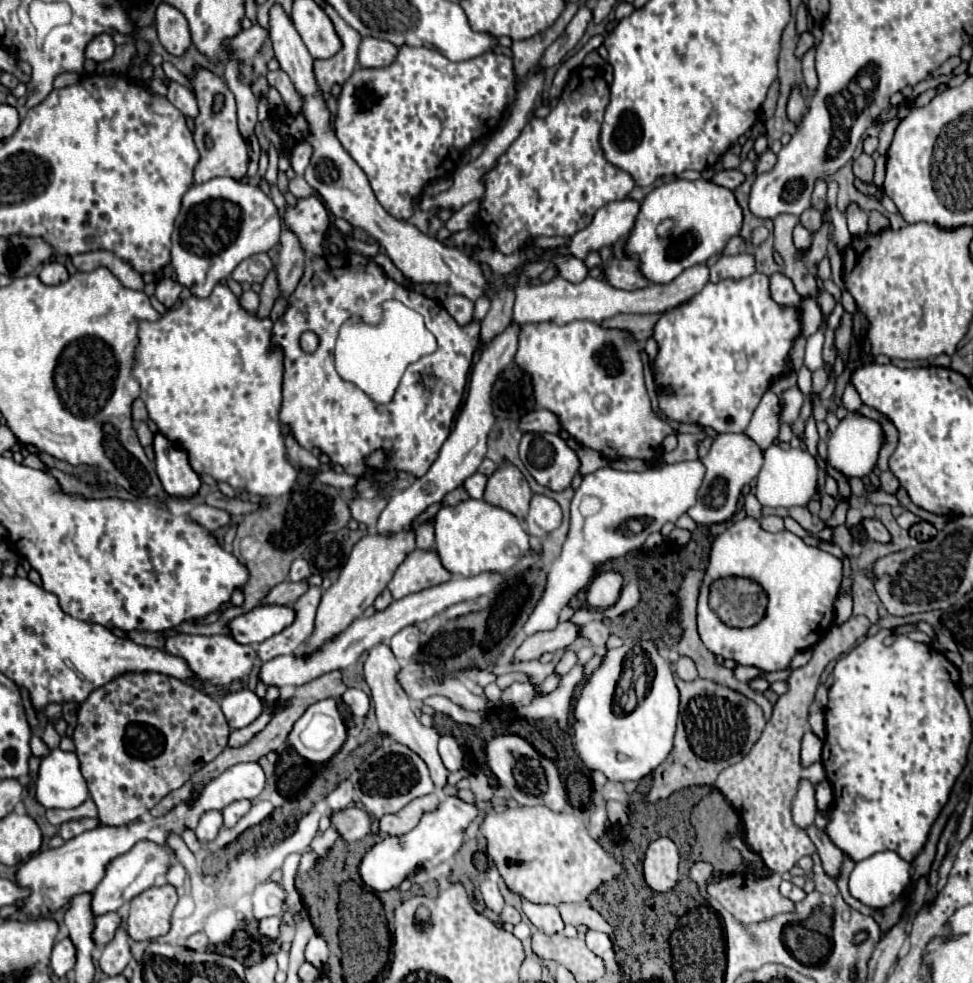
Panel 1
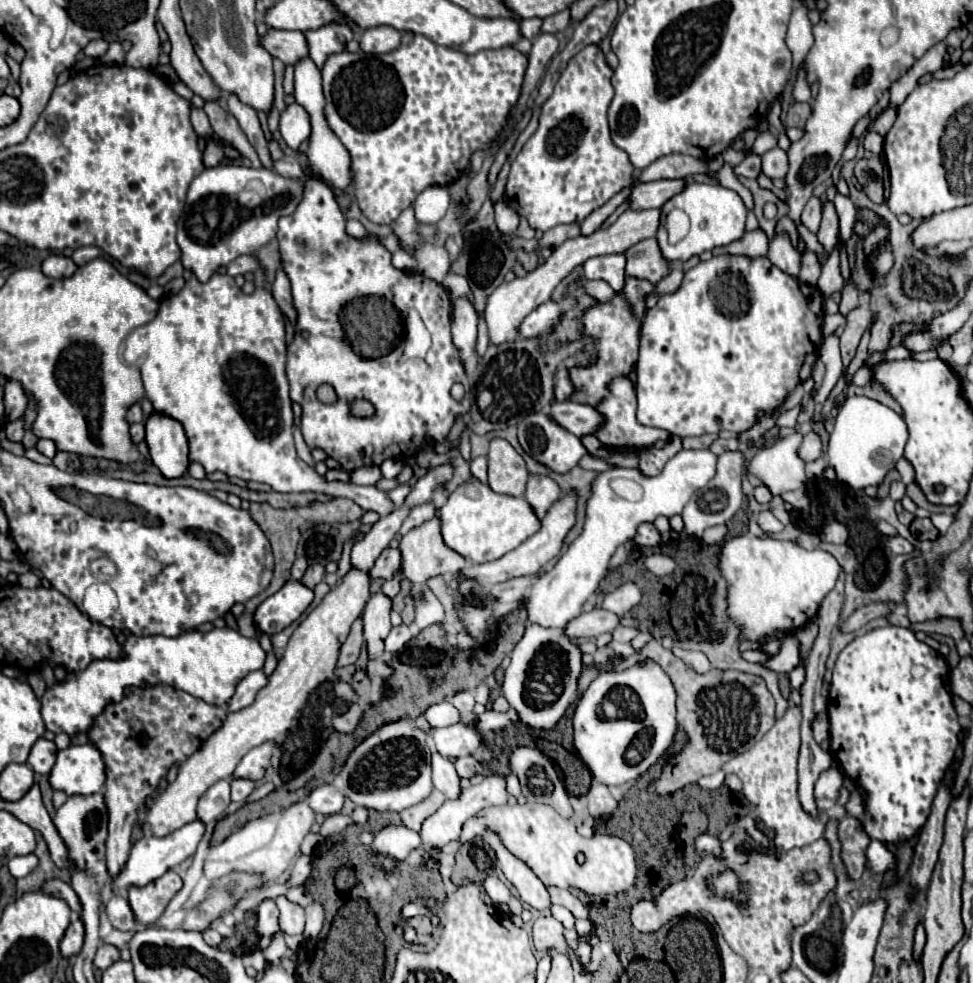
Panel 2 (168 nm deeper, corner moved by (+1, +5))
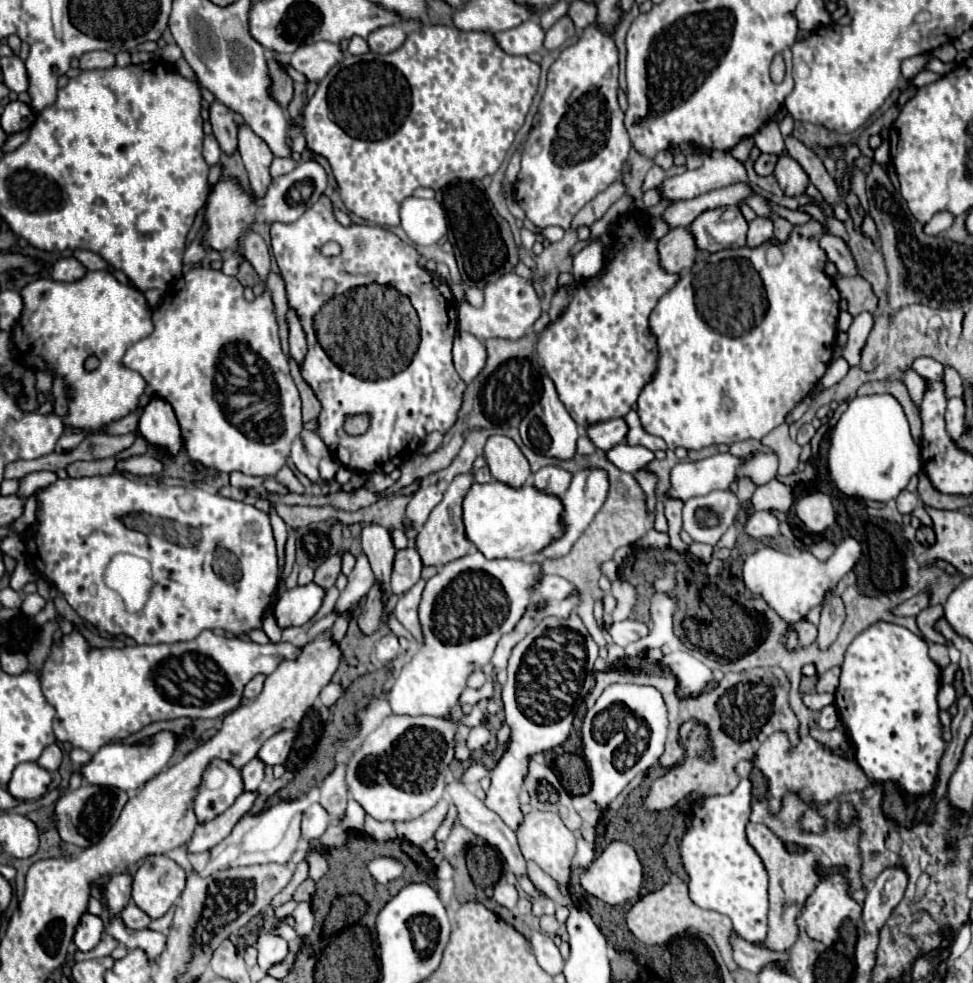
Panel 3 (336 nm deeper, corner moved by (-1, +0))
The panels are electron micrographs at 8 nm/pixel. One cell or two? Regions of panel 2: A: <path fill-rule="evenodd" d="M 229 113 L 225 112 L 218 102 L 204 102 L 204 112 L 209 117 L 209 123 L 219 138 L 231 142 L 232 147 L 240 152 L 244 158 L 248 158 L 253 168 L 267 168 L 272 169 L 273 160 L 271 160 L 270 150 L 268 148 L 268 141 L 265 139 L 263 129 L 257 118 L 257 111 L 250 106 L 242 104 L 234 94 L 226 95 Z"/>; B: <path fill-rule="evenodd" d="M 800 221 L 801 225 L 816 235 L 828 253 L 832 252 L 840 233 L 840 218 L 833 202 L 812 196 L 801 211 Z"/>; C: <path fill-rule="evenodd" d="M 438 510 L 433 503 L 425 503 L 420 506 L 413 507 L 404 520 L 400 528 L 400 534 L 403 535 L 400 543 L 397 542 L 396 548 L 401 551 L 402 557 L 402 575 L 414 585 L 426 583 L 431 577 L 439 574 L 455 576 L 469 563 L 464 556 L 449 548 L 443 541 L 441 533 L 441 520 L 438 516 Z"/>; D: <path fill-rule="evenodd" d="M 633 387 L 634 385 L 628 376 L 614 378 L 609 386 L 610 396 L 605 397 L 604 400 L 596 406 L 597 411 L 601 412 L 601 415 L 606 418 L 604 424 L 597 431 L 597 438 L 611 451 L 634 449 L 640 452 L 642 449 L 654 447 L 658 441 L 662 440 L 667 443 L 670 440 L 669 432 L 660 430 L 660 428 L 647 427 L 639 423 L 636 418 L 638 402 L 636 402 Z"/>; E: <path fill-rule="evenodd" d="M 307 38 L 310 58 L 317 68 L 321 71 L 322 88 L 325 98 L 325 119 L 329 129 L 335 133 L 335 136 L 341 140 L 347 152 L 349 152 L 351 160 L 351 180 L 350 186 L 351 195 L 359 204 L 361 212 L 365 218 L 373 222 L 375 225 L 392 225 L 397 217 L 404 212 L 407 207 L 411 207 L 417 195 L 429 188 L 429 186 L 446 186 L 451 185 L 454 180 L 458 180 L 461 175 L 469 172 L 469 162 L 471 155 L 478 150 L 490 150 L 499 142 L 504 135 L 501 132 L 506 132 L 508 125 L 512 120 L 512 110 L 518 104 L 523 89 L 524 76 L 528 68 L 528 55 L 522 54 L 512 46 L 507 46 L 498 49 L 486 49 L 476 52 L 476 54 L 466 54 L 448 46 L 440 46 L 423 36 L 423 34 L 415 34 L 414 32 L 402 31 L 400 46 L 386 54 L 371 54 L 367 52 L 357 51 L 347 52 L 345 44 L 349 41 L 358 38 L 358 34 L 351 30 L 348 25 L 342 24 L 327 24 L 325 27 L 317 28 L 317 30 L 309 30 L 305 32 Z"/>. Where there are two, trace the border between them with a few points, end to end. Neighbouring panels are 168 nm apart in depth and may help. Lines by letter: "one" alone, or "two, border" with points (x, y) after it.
A: two, border (229, 113), (236, 120), (262, 166)
B: two, border (823, 199), (821, 201), (821, 220), (817, 234)
C: two, border (436, 515), (412, 527), (403, 535)
D: one
E: two, border (344, 49), (331, 54), (319, 68)

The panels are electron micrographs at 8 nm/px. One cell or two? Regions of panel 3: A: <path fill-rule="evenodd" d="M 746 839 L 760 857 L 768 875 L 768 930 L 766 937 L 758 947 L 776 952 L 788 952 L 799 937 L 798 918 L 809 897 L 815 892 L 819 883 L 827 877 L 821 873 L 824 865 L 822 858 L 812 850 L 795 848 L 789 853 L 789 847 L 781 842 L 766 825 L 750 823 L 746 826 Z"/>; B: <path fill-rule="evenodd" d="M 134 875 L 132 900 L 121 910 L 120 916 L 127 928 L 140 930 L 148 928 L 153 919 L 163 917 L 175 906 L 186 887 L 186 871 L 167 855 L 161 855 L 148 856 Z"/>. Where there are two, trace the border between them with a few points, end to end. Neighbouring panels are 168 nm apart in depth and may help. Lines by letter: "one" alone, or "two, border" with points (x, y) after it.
A: one
B: two, border (132, 899), (142, 910), (152, 919)

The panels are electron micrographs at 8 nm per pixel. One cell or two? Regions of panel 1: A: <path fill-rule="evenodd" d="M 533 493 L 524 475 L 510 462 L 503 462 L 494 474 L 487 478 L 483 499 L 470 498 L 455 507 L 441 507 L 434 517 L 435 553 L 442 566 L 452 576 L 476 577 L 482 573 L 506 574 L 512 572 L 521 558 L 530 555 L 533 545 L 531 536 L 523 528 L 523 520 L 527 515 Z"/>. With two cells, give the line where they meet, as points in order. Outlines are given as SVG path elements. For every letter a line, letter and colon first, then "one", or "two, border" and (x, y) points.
A: two, border (482, 500), (486, 500), (511, 512), (521, 521)

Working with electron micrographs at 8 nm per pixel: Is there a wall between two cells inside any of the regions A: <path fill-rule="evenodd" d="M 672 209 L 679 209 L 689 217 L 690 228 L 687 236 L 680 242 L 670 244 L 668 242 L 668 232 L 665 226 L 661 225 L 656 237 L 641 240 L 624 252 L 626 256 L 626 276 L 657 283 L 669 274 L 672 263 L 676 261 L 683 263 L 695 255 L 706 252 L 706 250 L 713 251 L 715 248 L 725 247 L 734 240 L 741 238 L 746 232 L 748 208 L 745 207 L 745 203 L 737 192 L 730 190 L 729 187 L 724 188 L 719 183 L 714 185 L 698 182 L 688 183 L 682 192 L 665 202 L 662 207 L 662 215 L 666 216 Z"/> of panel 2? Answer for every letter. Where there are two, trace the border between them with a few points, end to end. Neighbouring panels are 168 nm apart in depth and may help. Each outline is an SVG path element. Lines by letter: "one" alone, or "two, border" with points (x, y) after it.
A: two, border (656, 236), (661, 254), (672, 262)

